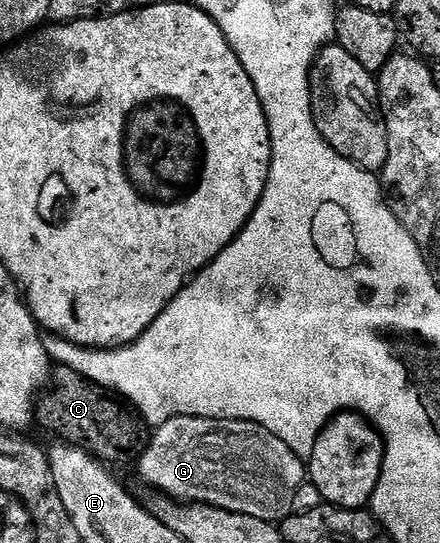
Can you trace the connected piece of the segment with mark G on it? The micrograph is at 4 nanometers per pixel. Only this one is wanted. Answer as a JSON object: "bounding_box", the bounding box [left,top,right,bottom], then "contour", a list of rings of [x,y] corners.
{"bounding_box":[136,416,307,524],"contour":[[[183,416],[182,418],[166,418],[160,423],[161,426],[153,434],[153,439],[148,439],[147,445],[142,449],[139,457],[136,459],[137,470],[141,473],[141,478],[145,482],[150,482],[164,497],[170,500],[176,500],[182,504],[200,504],[203,506],[218,506],[227,512],[235,512],[243,516],[255,516],[255,520],[263,520],[264,522],[272,522],[280,524],[281,521],[293,513],[293,501],[295,500],[295,492],[307,480],[307,466],[303,461],[302,455],[296,450],[287,448],[287,444],[283,440],[279,440],[277,434],[272,434],[267,426],[255,424],[252,420],[243,418],[192,418],[191,416]]]}

